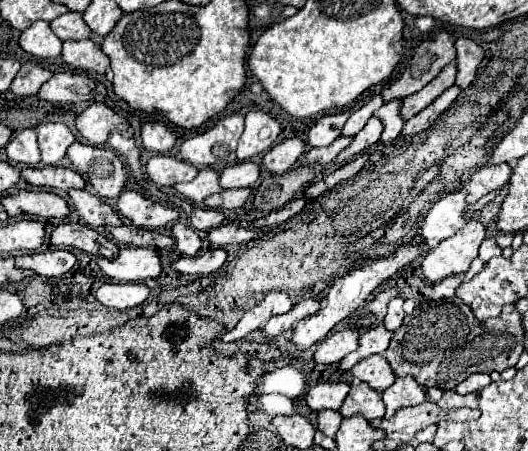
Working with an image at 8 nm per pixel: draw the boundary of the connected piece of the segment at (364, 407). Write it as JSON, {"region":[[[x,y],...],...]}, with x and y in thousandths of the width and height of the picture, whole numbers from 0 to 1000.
{"region":[[[669,849],[661,876],[642,902],[642,916],[650,925],[688,920],[695,933],[703,933],[703,929],[722,929],[729,920],[729,898],[722,889],[722,871],[699,863],[699,854],[691,849]]]}

